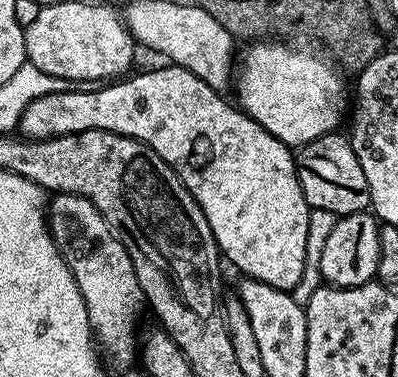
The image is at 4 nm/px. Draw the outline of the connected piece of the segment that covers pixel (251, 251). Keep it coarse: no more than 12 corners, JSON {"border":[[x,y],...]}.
{"border":[[188,69],[48,93],[28,139],[111,131],[178,174],[219,252],[293,292],[291,148]]}

